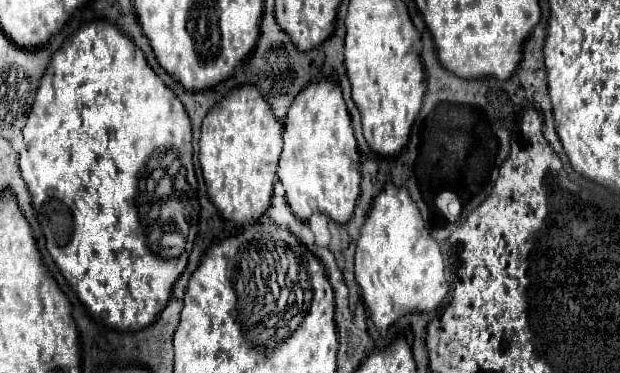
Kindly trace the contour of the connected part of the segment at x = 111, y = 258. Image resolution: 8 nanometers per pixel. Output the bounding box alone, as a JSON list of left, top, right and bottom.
[19,20,193,330]

